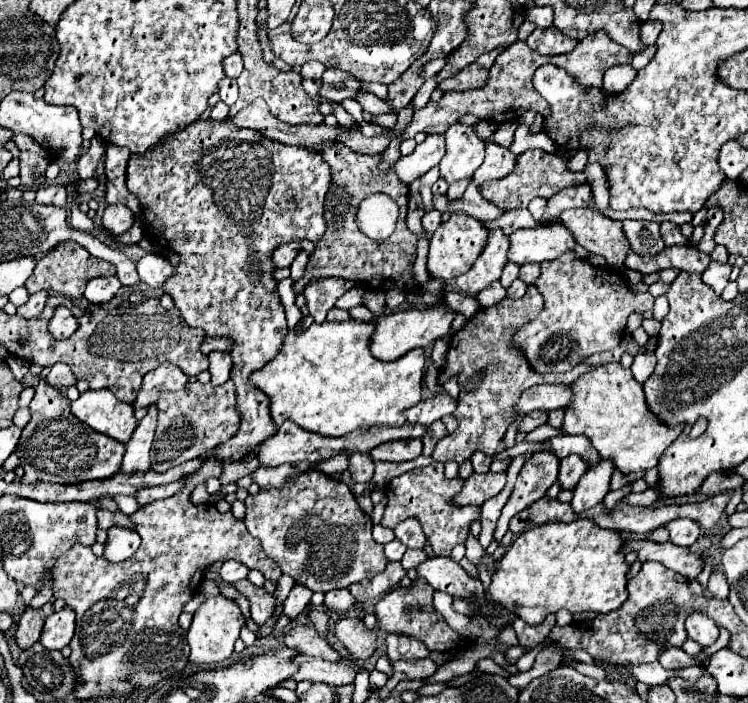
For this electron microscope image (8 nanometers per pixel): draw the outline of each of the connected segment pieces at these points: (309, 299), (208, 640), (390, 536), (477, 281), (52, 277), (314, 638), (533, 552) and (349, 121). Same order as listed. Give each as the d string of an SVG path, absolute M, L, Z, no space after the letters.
M342 278L314 280L314 284L306 284L304 298L314 322L324 322L326 312L334 306L334 302L354 286L358 284L350 284L350 280L342 280Z
M220 596L208 598L194 614L192 626L188 630L188 644L192 648L190 652L190 662L192 664L220 664L228 660L234 652L234 642L240 636L240 628L244 626L244 618L236 602Z
M378 524L378 526L372 528L372 536L374 536L374 540L378 544L388 544L388 542L394 540L394 532L390 528L384 528L382 524Z
M500 228L488 230L488 240L482 254L478 256L478 260L472 264L472 268L466 274L456 278L456 286L460 288L460 292L468 296L476 296L490 282L498 280L502 274L502 268L508 262L506 258L508 248L510 248L508 236Z
M66 240L66 242L58 244L56 248L52 248L36 264L32 276L26 280L26 288L28 288L30 294L40 292L40 290L48 290L48 292L54 292L54 294L60 294L60 296L66 296L66 298L74 300L74 298L80 298L84 294L84 288L86 288L88 280L98 278L98 276L114 276L114 274L116 274L114 264L94 258L94 256L90 256L90 252L84 246L80 246L72 240Z
M296 624L292 626L286 634L284 634L284 644L290 648L298 648L302 654L306 656L320 656L324 660L334 660L338 662L342 656L340 652L336 652L334 648L328 646L328 642L324 642L314 626L306 626L306 624Z
M574 520L570 524L564 522L546 522L542 526L528 528L522 532L514 544L508 548L504 558L498 564L498 572L492 576L490 594L494 600L516 612L528 624L540 624L548 614L566 608L568 612L598 612L608 614L618 610L626 598L626 574L630 564L624 560L622 552L622 536L618 530L604 530L596 526L592 520Z
M335 103L333 107L334 116L337 118L339 125L341 125L342 127L350 128L356 123L353 116L347 113L340 104Z

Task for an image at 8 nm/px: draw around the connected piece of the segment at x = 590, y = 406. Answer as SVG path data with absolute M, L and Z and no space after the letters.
M618 362L582 374L572 384L572 390L574 400L566 408L562 432L588 436L600 458L614 460L616 468L624 474L658 466L662 452L682 432L682 426L664 426L662 420L658 420L658 416L648 410L642 384L634 380L630 368L622 368Z

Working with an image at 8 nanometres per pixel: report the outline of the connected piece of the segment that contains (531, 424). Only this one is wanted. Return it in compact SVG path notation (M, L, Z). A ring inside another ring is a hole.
M534 410L522 418L522 422L518 424L518 432L524 432L524 434L532 432L534 428L542 426L544 422L548 422L548 412L546 410Z

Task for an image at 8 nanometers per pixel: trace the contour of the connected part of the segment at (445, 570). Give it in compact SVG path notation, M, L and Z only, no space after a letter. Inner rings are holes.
M434 556L424 560L418 568L418 574L424 576L434 590L442 590L462 598L476 596L476 602L484 604L484 588L482 582L476 578L470 578L460 564L456 564L450 556Z

